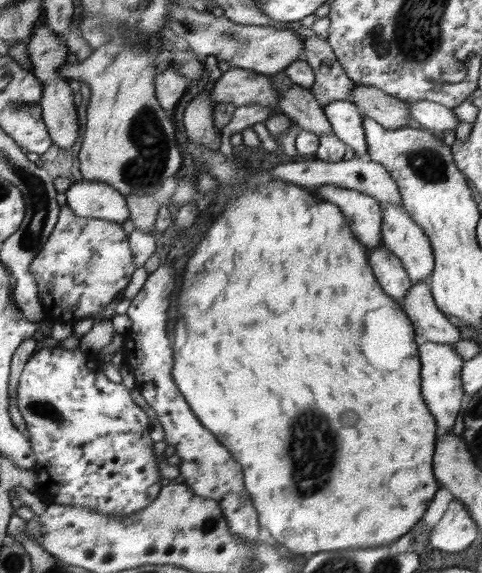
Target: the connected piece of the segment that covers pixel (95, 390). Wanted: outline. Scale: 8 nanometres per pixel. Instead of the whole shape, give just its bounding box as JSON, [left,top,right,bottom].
[16,345,162,517]

